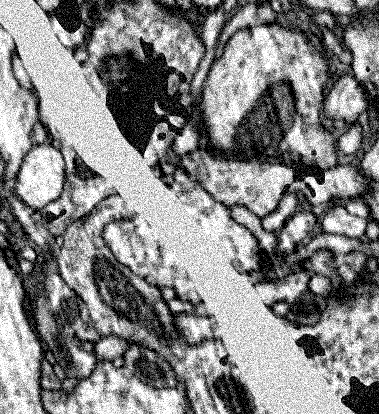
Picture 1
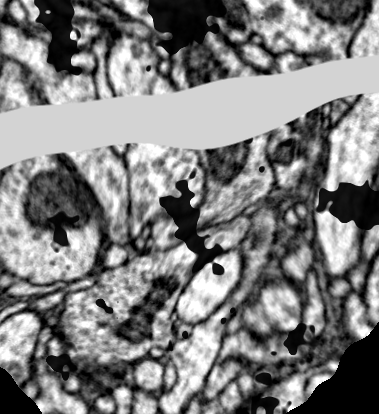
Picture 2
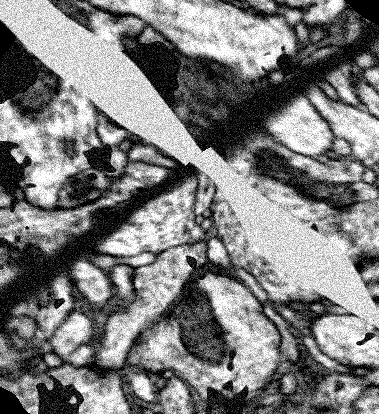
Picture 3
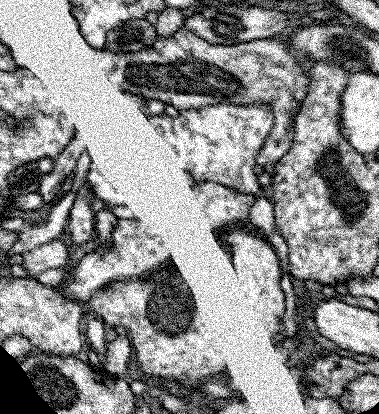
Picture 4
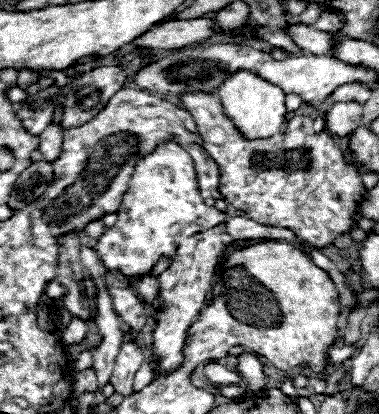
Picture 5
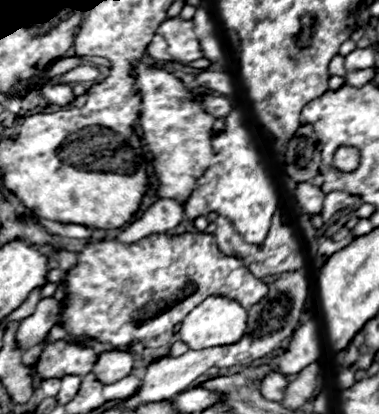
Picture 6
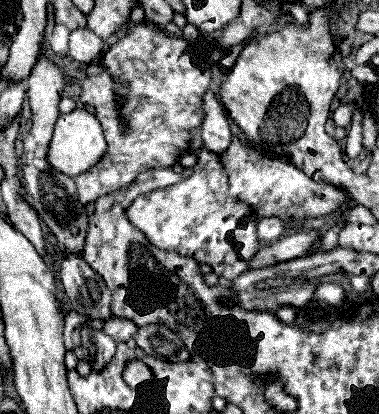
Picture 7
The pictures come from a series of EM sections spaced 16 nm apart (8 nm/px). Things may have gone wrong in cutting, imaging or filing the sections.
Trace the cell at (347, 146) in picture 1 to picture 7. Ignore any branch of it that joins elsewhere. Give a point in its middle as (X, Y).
(354, 147)

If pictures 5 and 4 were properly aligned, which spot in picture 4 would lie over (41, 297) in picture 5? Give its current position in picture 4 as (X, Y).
(31, 163)

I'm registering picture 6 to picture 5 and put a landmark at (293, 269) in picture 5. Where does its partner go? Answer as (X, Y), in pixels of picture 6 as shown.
(92, 206)

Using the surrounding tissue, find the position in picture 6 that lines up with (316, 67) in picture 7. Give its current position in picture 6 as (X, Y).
(27, 143)

